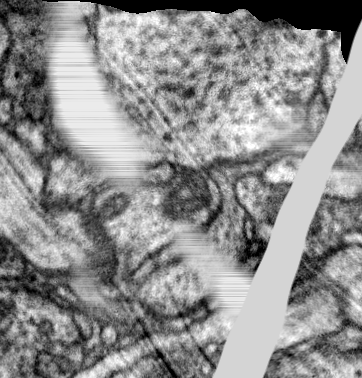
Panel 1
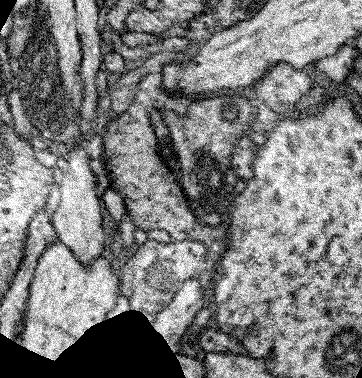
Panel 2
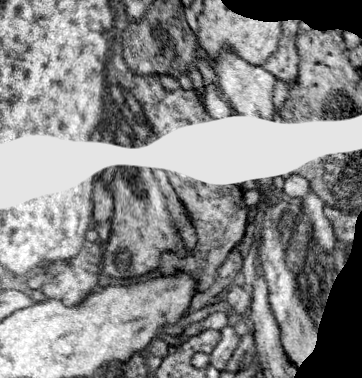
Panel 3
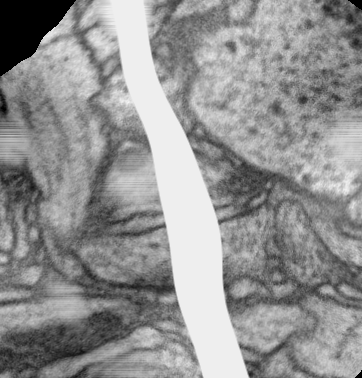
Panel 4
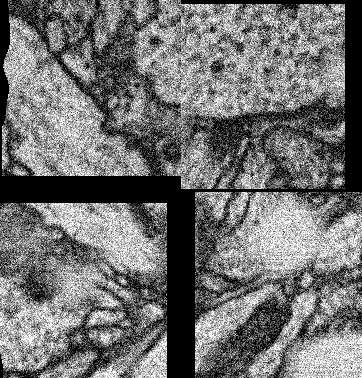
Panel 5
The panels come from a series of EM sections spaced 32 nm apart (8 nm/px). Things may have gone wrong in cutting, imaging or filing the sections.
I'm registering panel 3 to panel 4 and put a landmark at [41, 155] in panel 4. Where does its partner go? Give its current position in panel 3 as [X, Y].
[129, 338]

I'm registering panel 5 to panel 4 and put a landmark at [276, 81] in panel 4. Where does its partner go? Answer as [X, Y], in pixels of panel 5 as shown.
[202, 48]

